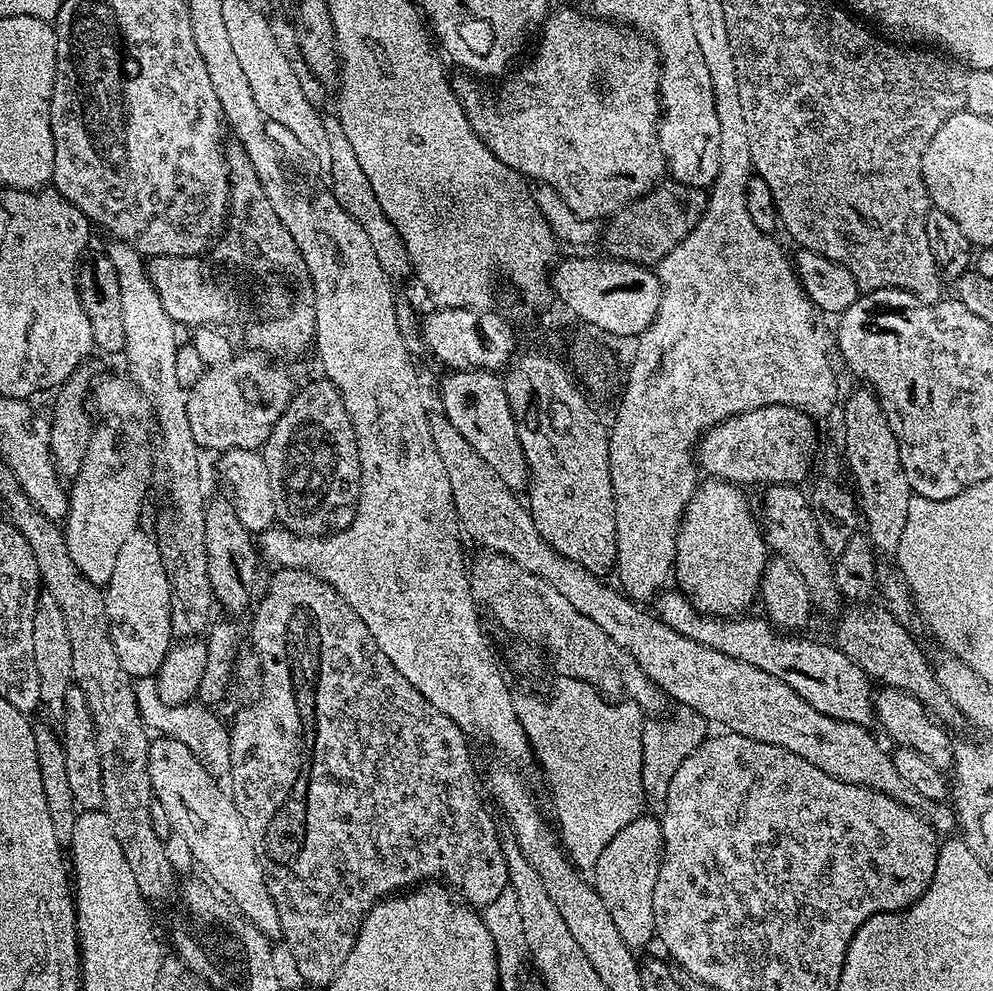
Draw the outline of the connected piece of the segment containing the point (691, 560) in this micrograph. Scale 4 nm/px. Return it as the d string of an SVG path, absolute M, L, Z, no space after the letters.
M701 483L697 487L696 492L689 500L689 504L683 513L683 519L679 523L679 529L676 534L676 560L674 565L674 579L676 578L679 591L683 592L688 597L688 601L694 605L699 611L709 616L722 616L725 618L736 618L741 614L747 613L748 608L757 599L760 591L760 580L763 578L764 565L770 559L770 549L765 544L765 534L762 531L761 525L758 523L757 513L752 513L752 508L748 505L748 496L743 487L739 484L731 484L728 488L708 488Z

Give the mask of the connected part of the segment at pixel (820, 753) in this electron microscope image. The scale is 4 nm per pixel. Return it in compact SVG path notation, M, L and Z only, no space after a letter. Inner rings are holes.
M434 410L429 413L428 429L453 490L454 506L457 508L457 518L460 520L463 535L467 539L469 536L474 543L481 544L481 549L510 557L519 568L539 580L544 580L554 590L558 590L558 594L562 594L562 598L566 598L566 602L570 602L570 606L574 606L578 614L586 614L590 622L602 626L602 630L606 630L611 640L618 642L618 646L622 646L636 659L638 666L642 666L649 680L655 682L661 692L671 699L673 696L680 706L695 712L697 716L704 717L705 721L712 723L713 720L716 724L725 724L728 727L725 729L729 733L790 750L798 754L798 758L806 758L806 762L818 766L818 770L839 780L848 780L851 777L850 772L860 770L866 772L880 762L889 761L889 753L887 751L884 753L883 746L868 733L869 729L865 725L830 718L814 710L814 706L810 706L801 696L794 694L794 690L790 690L786 682L774 678L774 674L766 674L766 670L758 670L758 666L750 666L738 658L730 658L718 650L707 648L678 634L676 630L670 630L670 626L662 623L651 611L643 612L644 608L635 600L627 598L619 587L611 588L610 585L603 584L605 581L599 575L591 573L578 562L568 560L556 552L532 526L529 509L523 503L520 505L520 500L516 497L519 495L509 488L508 484L502 482L501 476L474 450L474 446L470 446L463 431L450 422L443 411Z

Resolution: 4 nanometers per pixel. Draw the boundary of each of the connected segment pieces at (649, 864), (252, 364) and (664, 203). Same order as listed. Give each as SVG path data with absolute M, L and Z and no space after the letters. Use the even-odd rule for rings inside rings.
M641 814L635 820L615 834L610 844L602 850L596 859L594 869L594 887L606 902L606 910L610 910L610 918L614 918L614 926L618 926L618 934L622 934L622 942L633 950L641 950L648 943L653 943L656 935L654 926L654 882L658 882L660 857L664 847L664 834L659 819Z
M244 350L241 356L233 355L205 367L204 376L187 389L185 398L193 442L201 449L213 448L216 452L228 452L231 448L255 449L292 401L292 376L283 366L261 352ZM263 392L264 408L260 405Z
M661 182L655 188L651 188L645 196L639 196L637 200L632 200L624 207L619 208L611 216L607 217L605 228L602 228L602 236L604 232L604 248L609 257L618 260L628 260L632 264L643 264L645 266L655 266L660 263L662 258L666 258L666 254L670 254L670 250L674 250L674 246L678 246L690 234L690 230L694 230L694 226L702 218L704 207L708 205L708 192L702 188L695 188L689 184L678 184L675 182Z

